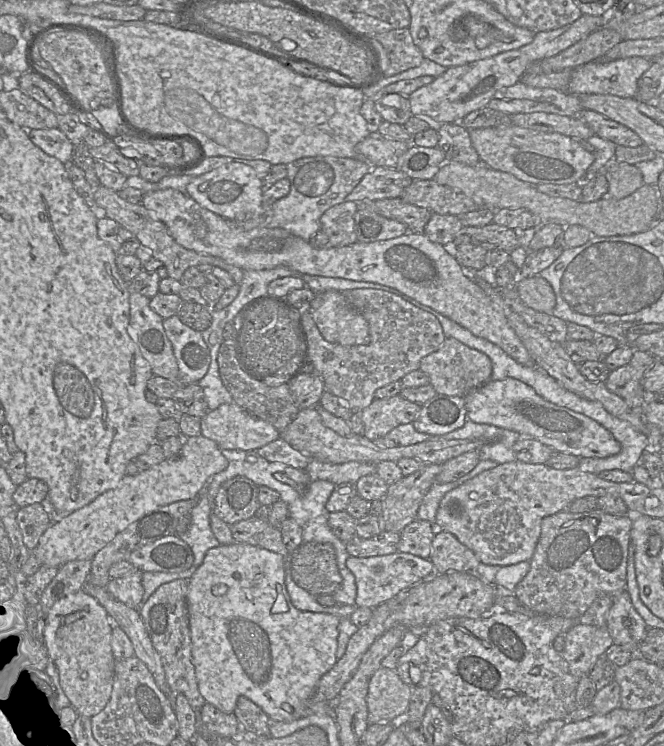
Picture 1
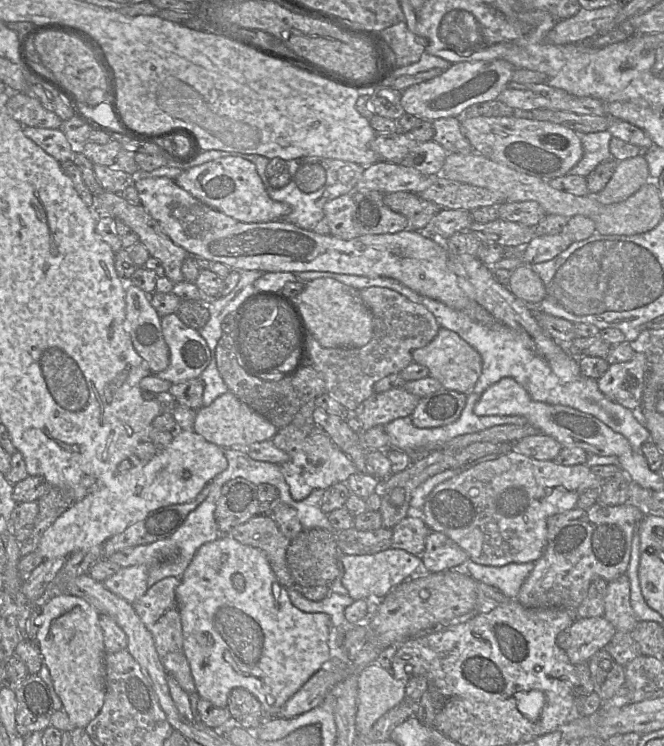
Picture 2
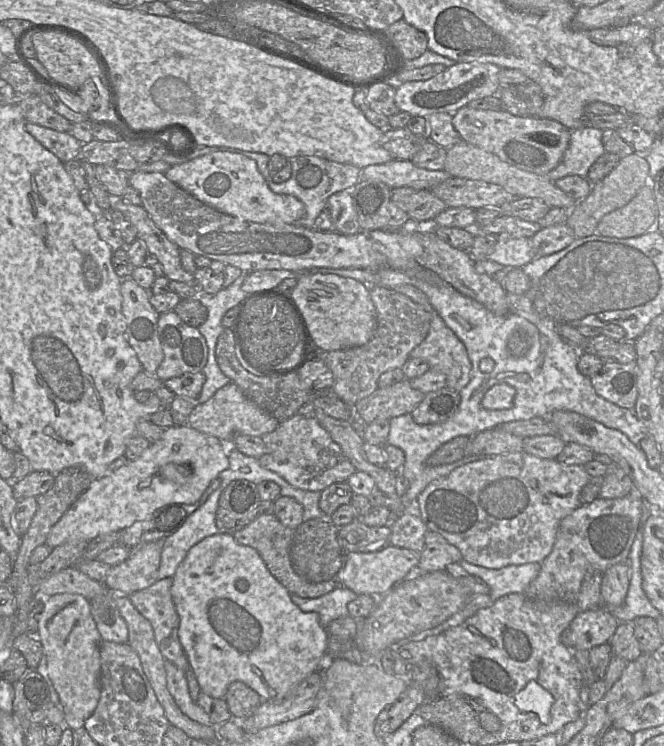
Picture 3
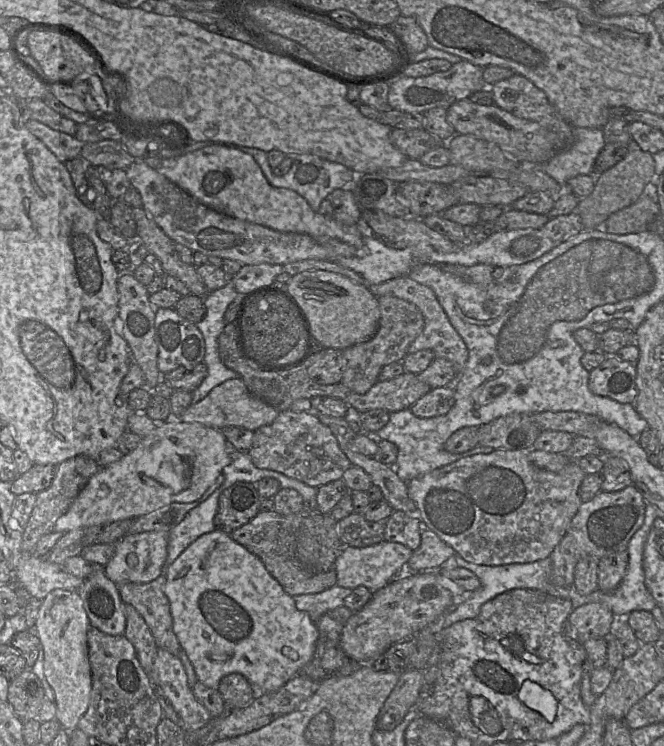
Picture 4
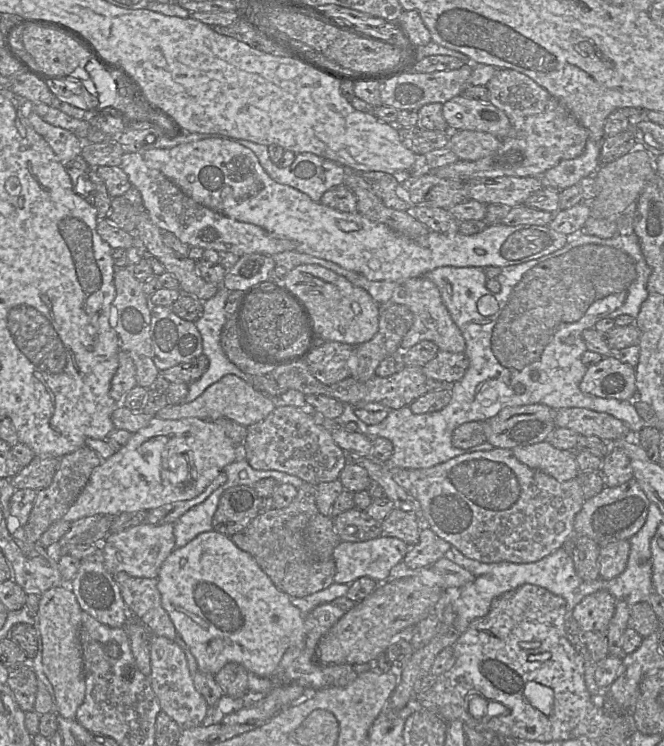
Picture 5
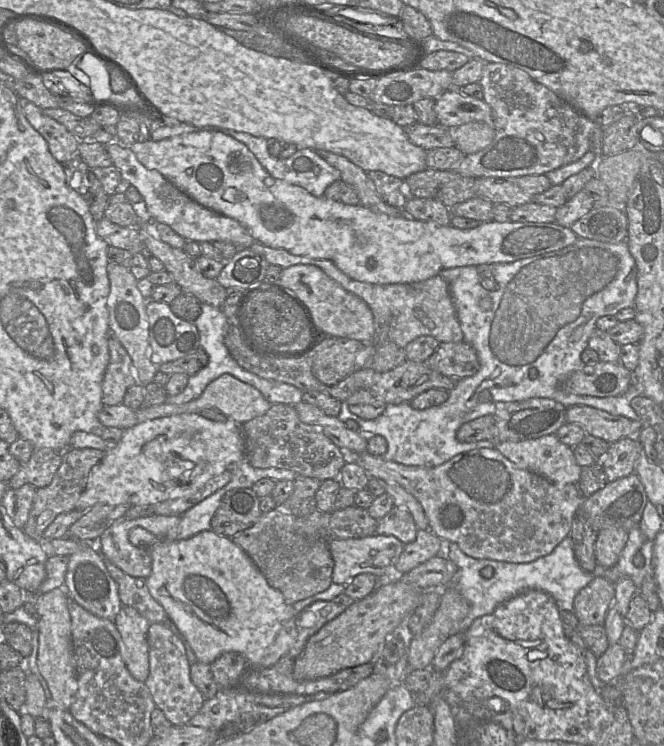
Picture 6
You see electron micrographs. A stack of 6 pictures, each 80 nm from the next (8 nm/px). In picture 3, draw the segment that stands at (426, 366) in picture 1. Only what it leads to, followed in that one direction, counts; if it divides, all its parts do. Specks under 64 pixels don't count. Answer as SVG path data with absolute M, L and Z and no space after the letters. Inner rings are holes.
M412 284L393 287L397 292L406 295L415 303L421 305L431 314L431 324L426 338L410 353L410 357L422 358L429 363L430 368L446 375L446 387L460 392L471 379L471 361L467 349L461 339L446 325L441 316L431 305L427 295Z

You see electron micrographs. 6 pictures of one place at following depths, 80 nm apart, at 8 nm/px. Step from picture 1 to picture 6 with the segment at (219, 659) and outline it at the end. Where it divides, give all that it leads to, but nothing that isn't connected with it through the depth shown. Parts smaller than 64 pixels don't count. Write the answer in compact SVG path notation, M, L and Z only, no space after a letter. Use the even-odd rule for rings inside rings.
M136 527L130 532L129 540L134 546L150 549L152 569L146 578L149 592L185 636L199 662L210 665L225 652L238 652L250 666L268 668L294 644L297 636L297 612L293 605L285 601L279 590L269 585L252 559L232 538L211 529L188 539L160 541L146 529Z

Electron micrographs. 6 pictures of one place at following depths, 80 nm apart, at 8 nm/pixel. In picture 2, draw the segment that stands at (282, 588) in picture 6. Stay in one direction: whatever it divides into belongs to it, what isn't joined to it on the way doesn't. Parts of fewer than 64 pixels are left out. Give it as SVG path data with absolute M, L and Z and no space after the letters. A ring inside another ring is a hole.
M255 515L233 528L230 535L242 544L262 550L278 582L287 589L294 589L312 601L321 601L330 594L330 586L306 587L293 577L287 560L291 540L284 536L273 517Z

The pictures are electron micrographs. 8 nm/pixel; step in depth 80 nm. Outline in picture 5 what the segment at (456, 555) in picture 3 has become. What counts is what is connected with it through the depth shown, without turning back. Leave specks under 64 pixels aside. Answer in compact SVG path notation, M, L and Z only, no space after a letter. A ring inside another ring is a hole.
M423 527L419 533L419 542L408 549L402 562L411 570L429 567L443 558L451 546L430 528Z

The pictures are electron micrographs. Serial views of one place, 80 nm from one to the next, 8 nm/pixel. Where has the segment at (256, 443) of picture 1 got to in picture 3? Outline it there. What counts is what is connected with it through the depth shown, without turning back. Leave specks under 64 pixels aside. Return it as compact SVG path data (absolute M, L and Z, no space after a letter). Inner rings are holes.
M230 382L220 388L208 401L196 405L188 417L187 425L199 432L221 440L228 447L234 447L233 439L236 436L262 437L274 431L279 422L250 401L233 382Z

